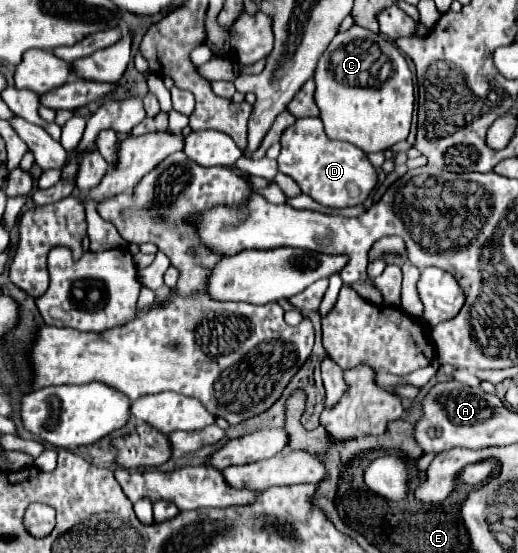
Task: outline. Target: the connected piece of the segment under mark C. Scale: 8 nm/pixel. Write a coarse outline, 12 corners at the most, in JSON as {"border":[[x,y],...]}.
{"border":[[360,25],[314,71],[330,139],[376,153],[408,137],[412,73]]}

